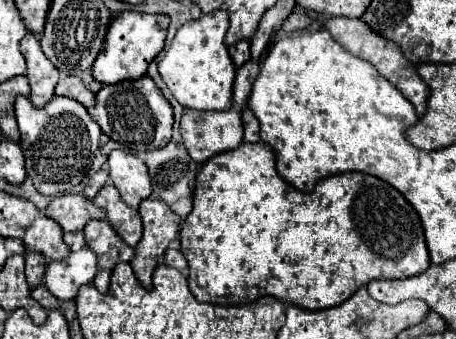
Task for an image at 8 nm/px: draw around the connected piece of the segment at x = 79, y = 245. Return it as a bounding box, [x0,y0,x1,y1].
[63,231,85,251]

